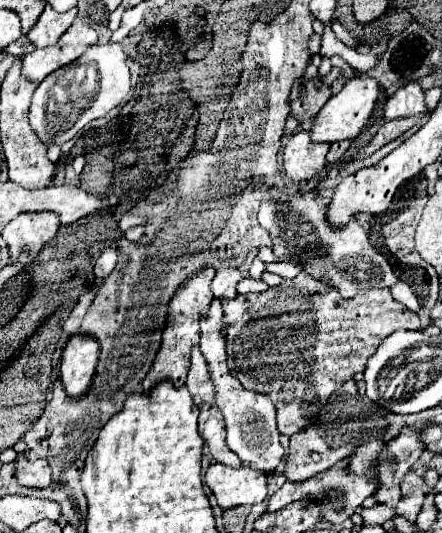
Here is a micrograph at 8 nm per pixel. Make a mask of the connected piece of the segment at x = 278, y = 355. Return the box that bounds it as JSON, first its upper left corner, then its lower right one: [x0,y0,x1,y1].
[220,272,420,436]

